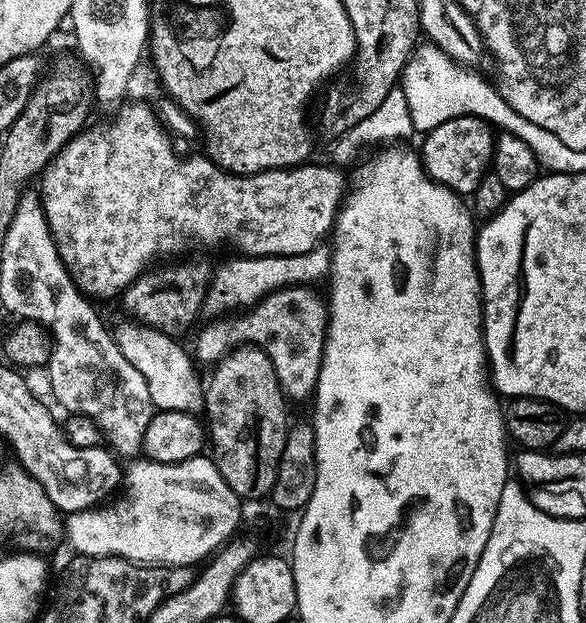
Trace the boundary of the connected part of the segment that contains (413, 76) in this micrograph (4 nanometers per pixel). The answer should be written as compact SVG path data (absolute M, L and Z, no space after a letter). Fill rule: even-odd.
M426 41L419 44L414 52L418 54L418 57L416 59L409 58L412 63L409 65L410 69L403 68L401 71L401 76L406 79L406 85L401 89L403 93L408 93L406 99L410 99L408 105L412 105L409 111L415 132L432 131L438 125L445 124L450 120L450 115L456 117L456 113L458 113L462 116L462 111L474 111L474 116L486 120L489 126L498 128L505 134L511 131L512 123L516 123L518 114L506 105L499 92L487 91L485 78L481 74L478 74L475 79L466 79L464 69L463 71L454 71L446 81L446 89L444 89L444 75L442 75L440 97L438 97L438 52L440 49L434 43ZM444 93L448 97L444 97Z

